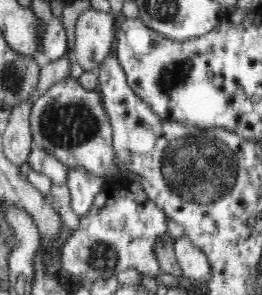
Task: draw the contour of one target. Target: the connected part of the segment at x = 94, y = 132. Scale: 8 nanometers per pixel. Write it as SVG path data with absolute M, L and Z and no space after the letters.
M68 77L42 95L30 113L33 143L70 169L83 169L105 178L114 166L112 124L104 109L102 97L95 89L83 89L78 80Z

